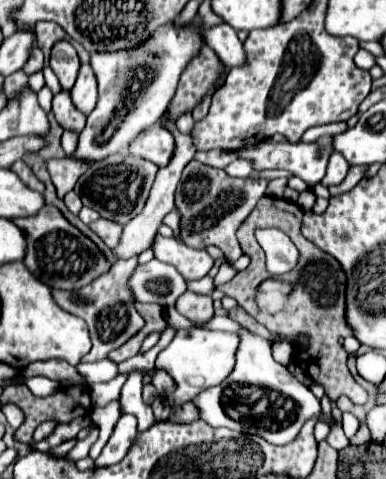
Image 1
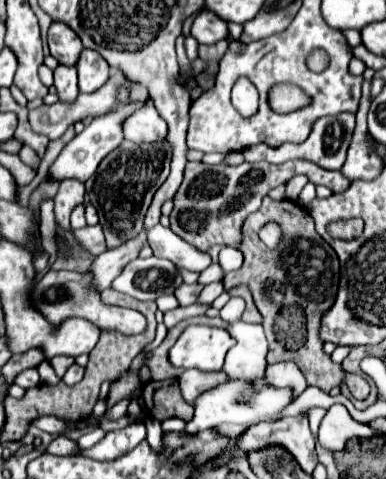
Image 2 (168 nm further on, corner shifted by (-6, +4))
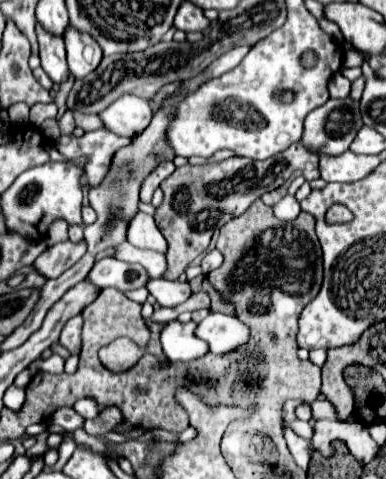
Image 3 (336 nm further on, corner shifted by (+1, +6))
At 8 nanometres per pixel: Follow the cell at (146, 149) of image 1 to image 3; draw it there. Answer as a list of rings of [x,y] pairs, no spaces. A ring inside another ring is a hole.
[[[121,96],[105,112],[99,112],[99,118],[103,120],[105,128],[119,136],[139,136],[149,120],[151,120],[151,110],[147,100],[141,100],[137,96]]]

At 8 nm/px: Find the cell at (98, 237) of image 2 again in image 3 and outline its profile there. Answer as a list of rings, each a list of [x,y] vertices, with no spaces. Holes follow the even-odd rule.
[[[63,242],[47,248],[35,262],[33,268],[45,276],[47,280],[61,276],[67,268],[71,268],[81,256],[85,254],[85,242],[73,244],[73,242]]]

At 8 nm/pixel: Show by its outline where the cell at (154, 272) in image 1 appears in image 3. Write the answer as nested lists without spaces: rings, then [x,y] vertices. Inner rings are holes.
[[[101,258],[95,262],[87,280],[97,288],[113,286],[121,292],[127,292],[133,288],[143,288],[149,276],[145,268],[141,268],[141,264],[127,264],[115,258]]]

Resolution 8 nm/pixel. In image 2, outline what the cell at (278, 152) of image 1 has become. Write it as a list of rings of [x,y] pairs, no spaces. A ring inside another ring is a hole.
[[[352,114],[324,116],[324,118],[316,120],[316,124],[312,126],[310,136],[302,144],[290,144],[290,142],[286,142],[284,146],[278,146],[278,148],[272,148],[268,144],[256,144],[256,146],[246,148],[242,154],[244,154],[246,162],[266,160],[270,164],[282,164],[282,162],[288,162],[288,160],[306,158],[306,160],[318,164],[324,170],[340,170],[342,164],[344,164],[344,160],[346,160],[346,150],[348,150],[350,138],[352,138],[352,130],[354,130],[354,116]]]

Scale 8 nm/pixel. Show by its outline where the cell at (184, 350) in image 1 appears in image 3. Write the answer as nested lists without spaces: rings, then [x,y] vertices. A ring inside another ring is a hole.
[[[171,320],[163,326],[161,330],[161,346],[163,352],[169,360],[177,362],[177,360],[195,360],[201,358],[203,354],[209,352],[209,346],[195,338],[195,322],[179,322],[179,320]]]

